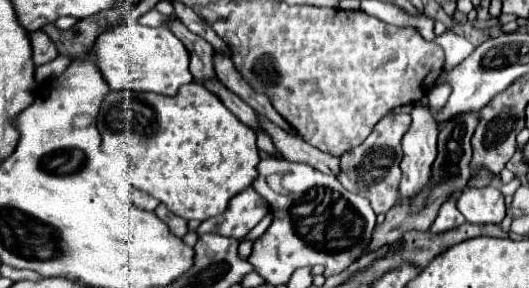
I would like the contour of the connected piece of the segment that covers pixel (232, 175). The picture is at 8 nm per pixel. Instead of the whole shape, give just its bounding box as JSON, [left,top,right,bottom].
[98,81,260,221]

